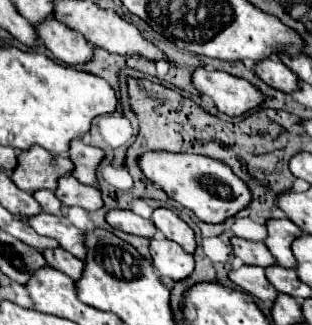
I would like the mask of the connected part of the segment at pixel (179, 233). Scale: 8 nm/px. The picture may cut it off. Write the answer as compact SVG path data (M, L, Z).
M155 209L151 215L151 221L155 223L155 227L171 241L179 243L187 253L193 253L197 243L195 243L195 235L191 231L191 227L179 219L173 211L169 209Z

